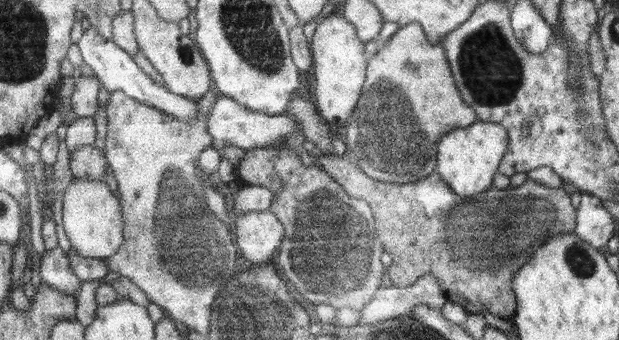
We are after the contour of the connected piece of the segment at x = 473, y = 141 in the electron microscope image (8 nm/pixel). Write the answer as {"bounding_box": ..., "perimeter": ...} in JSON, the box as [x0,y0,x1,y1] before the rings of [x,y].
{"bounding_box":[435,121,509,197],"perimeter":[[[475,121],[461,129],[444,134],[437,147],[435,177],[444,181],[457,196],[467,197],[485,192],[493,186],[493,178],[507,151],[509,138],[506,130],[495,122]]]}

